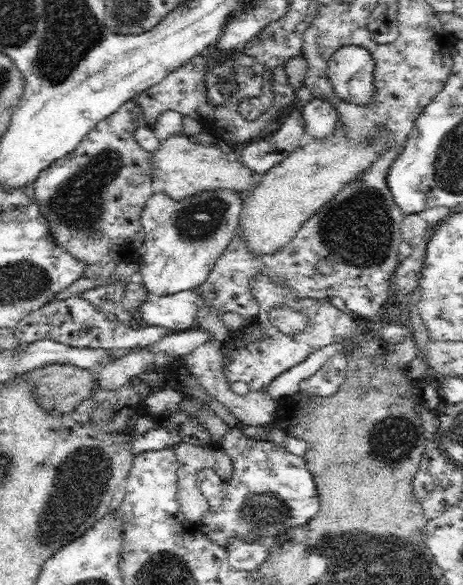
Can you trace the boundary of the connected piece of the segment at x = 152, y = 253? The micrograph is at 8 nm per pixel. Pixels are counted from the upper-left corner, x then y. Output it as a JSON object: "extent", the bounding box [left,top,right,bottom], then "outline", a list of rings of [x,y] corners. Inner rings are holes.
{"extent":[138,189,244,298],"outline":[[[229,189],[203,191],[180,201],[158,192],[141,212],[145,239],[138,255],[139,273],[153,298],[200,287],[236,233],[244,197]]]}

